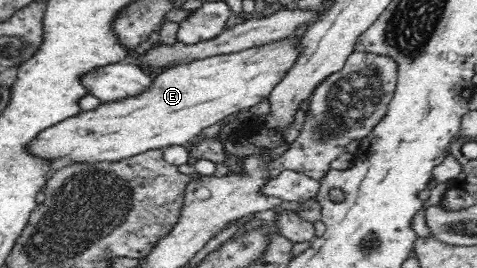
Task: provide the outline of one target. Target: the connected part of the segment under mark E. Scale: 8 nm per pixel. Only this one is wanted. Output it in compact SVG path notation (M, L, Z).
M290 35L282 41L274 41L260 47L246 48L236 53L215 55L166 68L151 79L152 85L146 88L144 93L130 99L120 99L118 103L102 102L102 105L92 111L82 110L80 115L64 119L54 127L48 127L32 139L32 143L28 143L28 154L44 158L48 162L68 159L71 164L115 163L149 150L160 150L173 145L184 146L207 127L269 99L274 87L294 65L300 48L301 39L295 39L294 42L294 35Z

